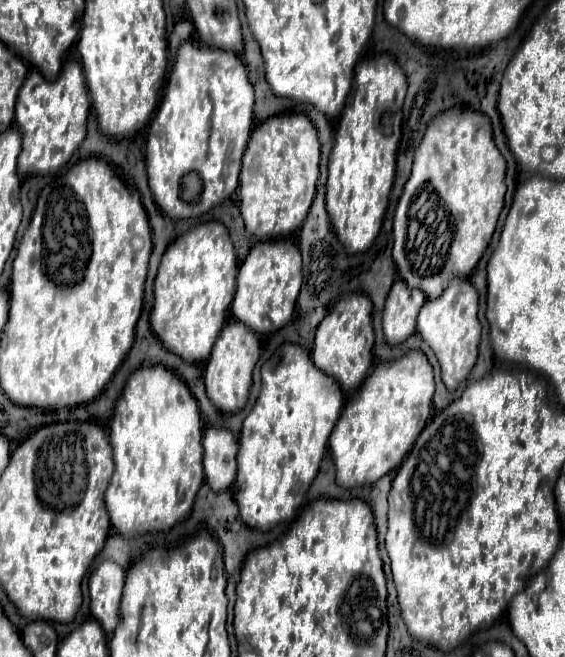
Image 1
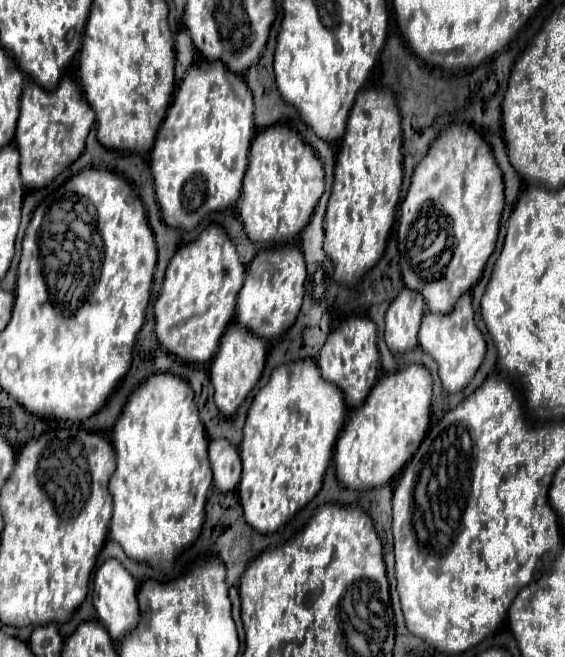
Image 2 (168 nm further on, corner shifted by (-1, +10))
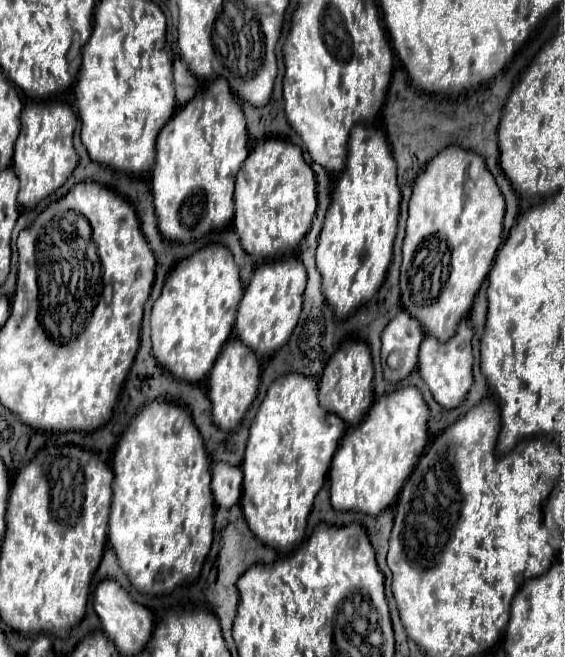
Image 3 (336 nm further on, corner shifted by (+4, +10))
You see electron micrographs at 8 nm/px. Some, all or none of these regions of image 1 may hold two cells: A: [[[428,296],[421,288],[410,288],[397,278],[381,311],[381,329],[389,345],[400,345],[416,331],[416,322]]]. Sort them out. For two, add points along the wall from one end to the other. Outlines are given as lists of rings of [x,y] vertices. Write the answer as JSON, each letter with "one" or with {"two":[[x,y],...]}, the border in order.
{"A":"one"}

